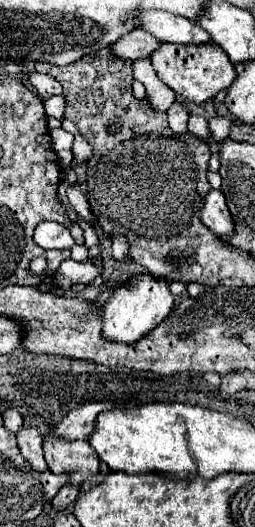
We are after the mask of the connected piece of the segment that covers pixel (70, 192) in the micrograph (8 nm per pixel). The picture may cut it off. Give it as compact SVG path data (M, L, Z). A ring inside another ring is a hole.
M79 180L67 188L67 200L69 200L69 204L73 206L73 210L75 210L83 220L93 222L93 216L91 216L91 212L89 212L89 204L87 204L87 198L85 198L85 194L83 194L83 190L81 190L81 182L79 182Z

